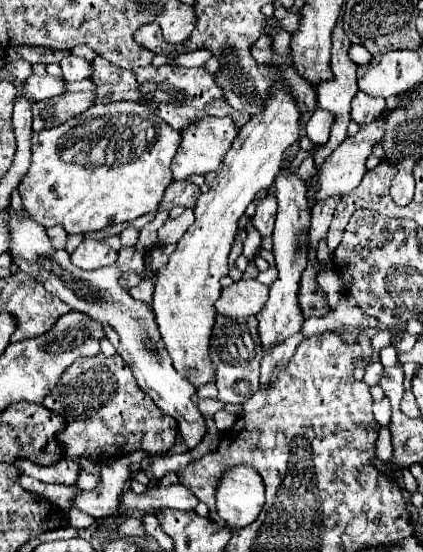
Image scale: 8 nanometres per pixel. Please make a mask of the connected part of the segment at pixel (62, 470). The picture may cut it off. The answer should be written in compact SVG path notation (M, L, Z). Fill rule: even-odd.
M66 458L54 466L48 466L48 468L32 464L30 460L16 460L16 466L20 468L22 474L38 478L42 482L52 482L52 484L74 486L78 480L78 474L80 474L80 466L72 460L66 460Z

